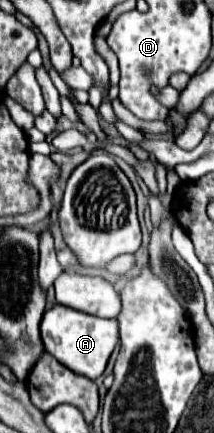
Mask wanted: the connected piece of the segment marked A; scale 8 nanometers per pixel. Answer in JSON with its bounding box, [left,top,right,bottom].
[41,304,119,380]

